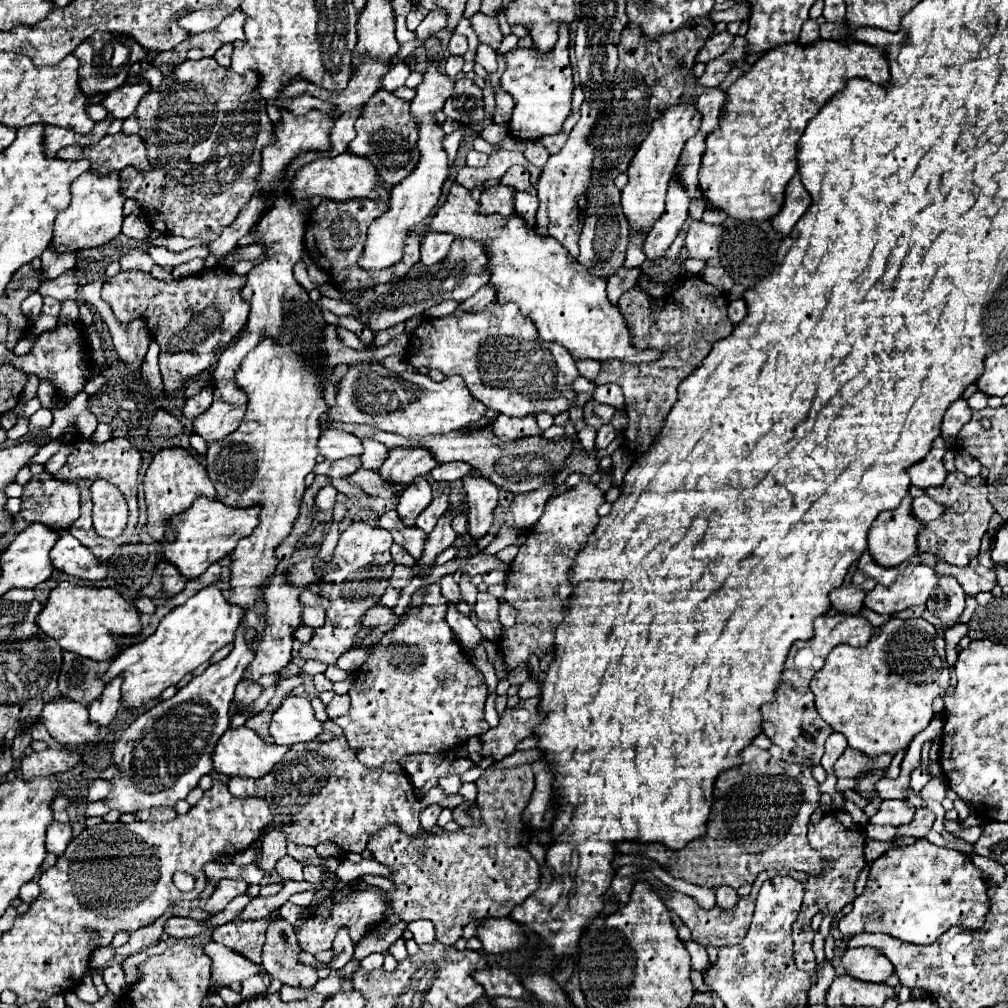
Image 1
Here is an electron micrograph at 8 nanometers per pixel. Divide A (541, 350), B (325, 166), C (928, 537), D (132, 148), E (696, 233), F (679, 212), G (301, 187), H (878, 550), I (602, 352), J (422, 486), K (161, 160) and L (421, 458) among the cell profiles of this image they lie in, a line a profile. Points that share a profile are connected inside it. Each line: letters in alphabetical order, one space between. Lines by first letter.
A
B G
C
D
E
F
H
I
J
K
L

